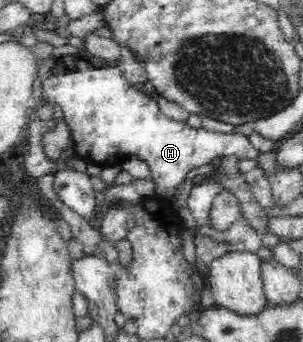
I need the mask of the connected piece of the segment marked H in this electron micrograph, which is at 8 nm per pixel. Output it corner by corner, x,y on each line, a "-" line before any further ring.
76,57
73,61
61,60
54,63
54,67
53,74
42,81
43,98
56,109
56,118
60,117
66,122
75,155
87,165
97,165
103,169
121,165
127,158
135,156
145,161
151,169
157,196
171,198
179,188
179,184
184,181
187,172
207,165
215,158
246,160
255,159
260,155
249,137
242,133
211,132
203,127
193,128
186,121
174,121
165,117
159,111
154,96
129,85
118,67
95,68
89,61
80,57

